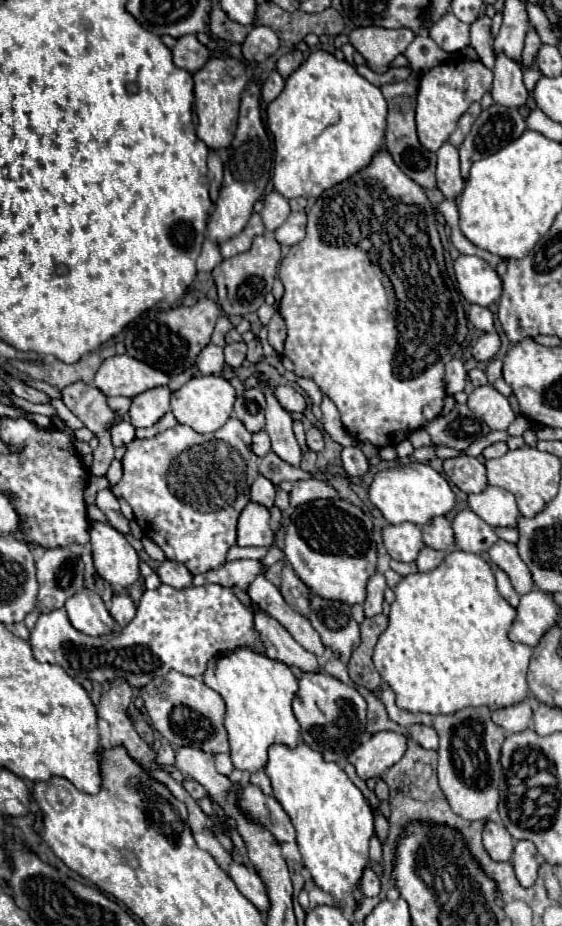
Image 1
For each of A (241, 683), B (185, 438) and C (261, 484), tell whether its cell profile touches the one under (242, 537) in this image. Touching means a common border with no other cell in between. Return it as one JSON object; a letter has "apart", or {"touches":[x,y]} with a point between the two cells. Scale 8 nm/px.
{"A":"apart","B":{"touches":[237,521]},"C":{"touches":[260,504]}}

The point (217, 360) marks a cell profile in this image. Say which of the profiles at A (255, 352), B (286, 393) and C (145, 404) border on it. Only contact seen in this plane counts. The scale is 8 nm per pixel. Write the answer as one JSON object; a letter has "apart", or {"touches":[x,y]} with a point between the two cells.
{"A":"apart","B":"apart","C":"apart"}

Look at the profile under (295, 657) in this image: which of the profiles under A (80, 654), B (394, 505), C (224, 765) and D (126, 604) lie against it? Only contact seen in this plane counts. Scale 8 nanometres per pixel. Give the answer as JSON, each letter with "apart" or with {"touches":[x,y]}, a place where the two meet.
{"A":{"touches":[259,633]},"B":"apart","C":"apart","D":"apart"}

